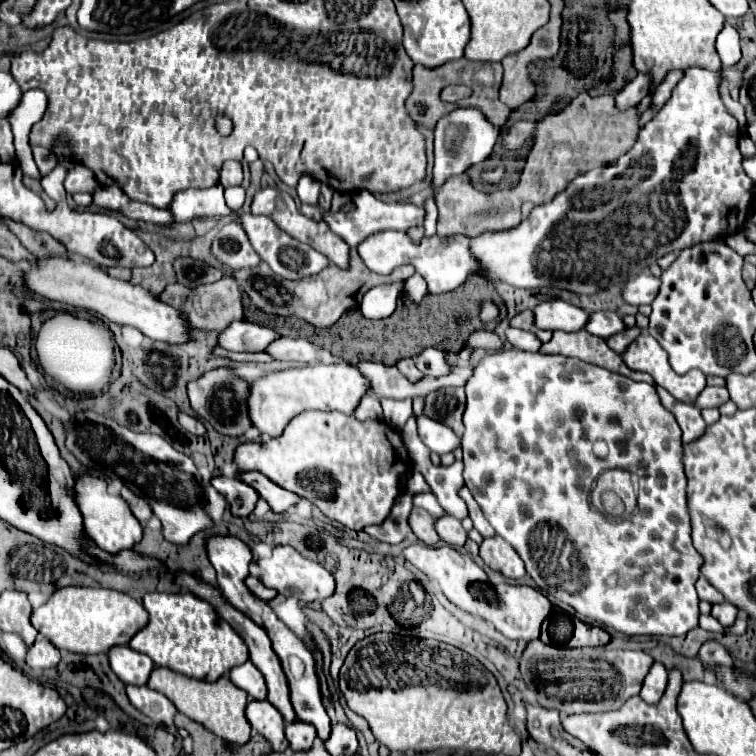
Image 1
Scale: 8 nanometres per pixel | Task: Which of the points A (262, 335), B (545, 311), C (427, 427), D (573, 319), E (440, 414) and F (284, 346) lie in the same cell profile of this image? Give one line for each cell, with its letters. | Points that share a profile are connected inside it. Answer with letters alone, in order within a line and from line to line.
A
B D
C
E
F

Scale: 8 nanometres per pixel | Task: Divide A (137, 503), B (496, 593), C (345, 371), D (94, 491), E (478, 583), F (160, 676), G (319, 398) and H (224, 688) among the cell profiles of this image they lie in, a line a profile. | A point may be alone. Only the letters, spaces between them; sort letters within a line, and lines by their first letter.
A
B E
C G
D
F H

